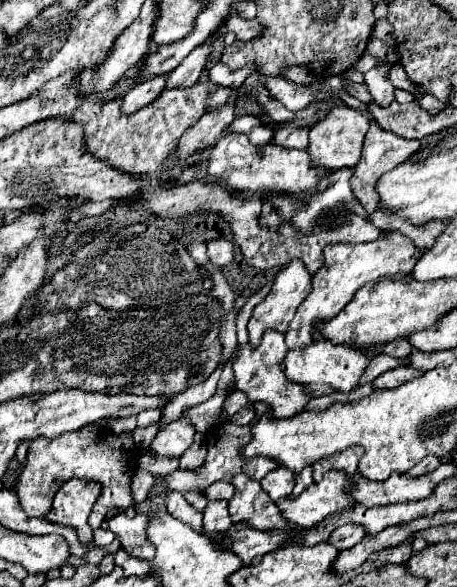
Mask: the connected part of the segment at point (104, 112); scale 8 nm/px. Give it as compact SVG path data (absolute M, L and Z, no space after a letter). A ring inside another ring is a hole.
M207 83L165 89L151 105L131 115L121 113L121 97L103 95L99 99L87 99L83 107L73 115L73 121L85 127L87 149L91 155L127 173L147 175L163 167L173 167L173 163L169 161L169 155L177 151L179 139L183 137L183 133L189 127L193 127L205 113L209 93L211 89Z

